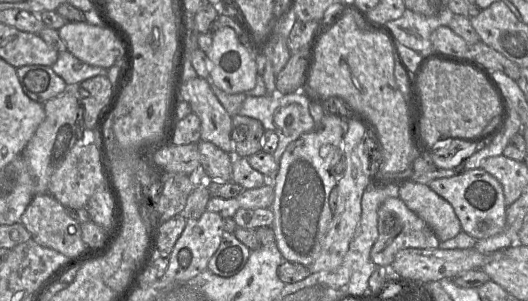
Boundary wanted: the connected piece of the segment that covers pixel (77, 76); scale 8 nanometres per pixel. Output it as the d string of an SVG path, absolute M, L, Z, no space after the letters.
M68 50L58 53L58 59L51 67L67 85L79 84L80 82L97 75L107 76L108 74L108 69L87 64L75 57Z

